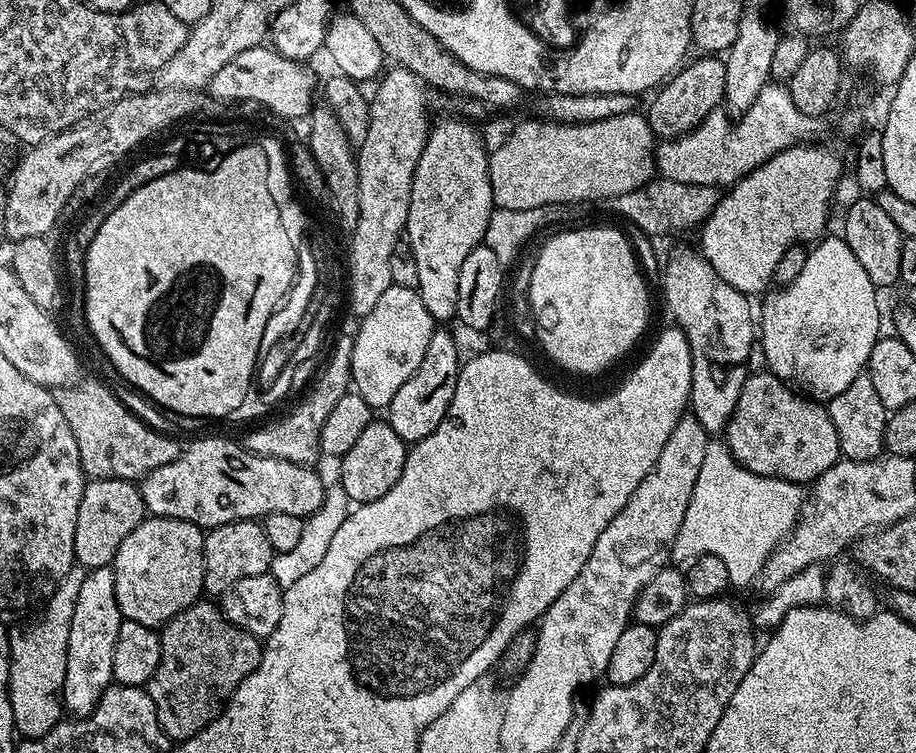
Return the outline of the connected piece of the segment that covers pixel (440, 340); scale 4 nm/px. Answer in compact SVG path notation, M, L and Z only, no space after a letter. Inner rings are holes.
M437 327L436 331L430 334L430 346L426 346L426 355L418 370L402 382L398 394L386 409L388 425L402 438L405 444L411 446L418 443L426 434L434 434L438 430L438 422L446 418L446 410L450 410L450 398L454 398L454 386L458 386L458 374L462 367L462 355L456 340L447 332L447 327Z

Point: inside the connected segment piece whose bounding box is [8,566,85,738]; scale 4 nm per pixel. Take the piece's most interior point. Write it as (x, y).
(37, 647)

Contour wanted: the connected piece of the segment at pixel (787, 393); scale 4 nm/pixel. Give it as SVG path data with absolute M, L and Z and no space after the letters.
M767 370L753 372L746 378L742 394L738 394L738 406L734 406L734 414L726 429L726 443L732 456L746 470L770 478L789 480L801 486L811 485L813 480L826 474L826 470L830 470L830 466L841 459L838 430L834 430L834 422L830 422L827 407L801 394Z

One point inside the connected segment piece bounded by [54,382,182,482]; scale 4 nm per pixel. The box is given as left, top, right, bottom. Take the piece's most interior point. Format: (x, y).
(114, 444)

